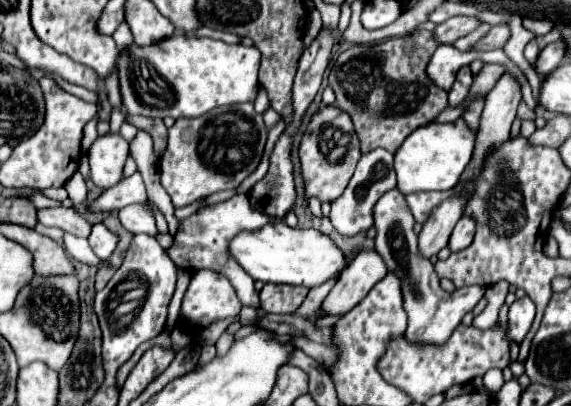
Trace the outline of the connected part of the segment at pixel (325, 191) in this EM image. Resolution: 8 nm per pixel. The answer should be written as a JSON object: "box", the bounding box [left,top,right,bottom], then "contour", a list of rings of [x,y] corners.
{"box":[300,106,360,202],"contour":[[[322,106],[308,124],[308,130],[300,144],[302,176],[306,182],[306,196],[316,196],[320,202],[332,202],[340,198],[342,190],[352,178],[352,170],[360,160],[360,142],[352,130],[352,120],[348,114],[336,110],[334,106]]]}

